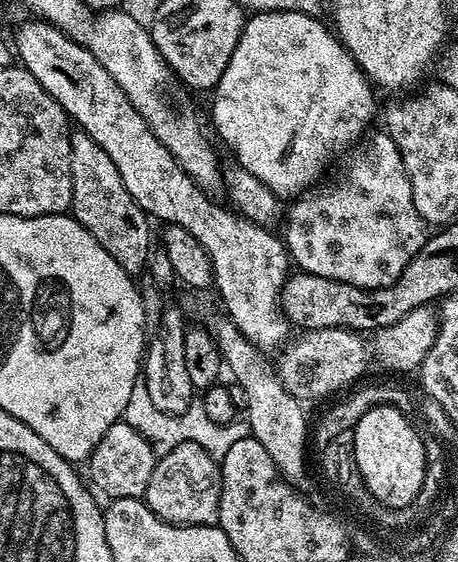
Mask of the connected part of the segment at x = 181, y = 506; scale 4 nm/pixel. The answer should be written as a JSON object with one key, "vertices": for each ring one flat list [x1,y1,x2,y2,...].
{"vertices":[[179,444,179,448,171,448,171,452,160,455,154,461,151,480,147,480,147,488,143,499,165,522,175,522,179,526,215,526,218,525,219,504,221,503,221,468,218,459,213,458,199,444]]}

